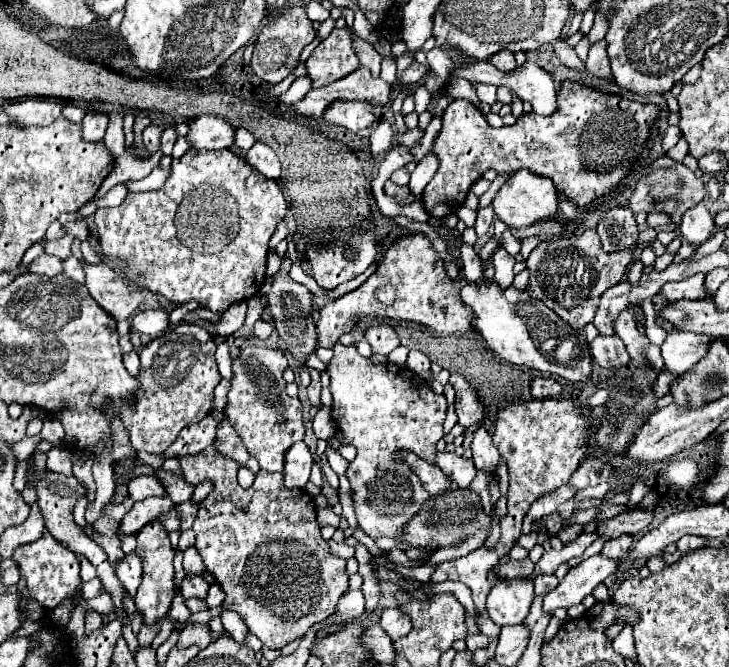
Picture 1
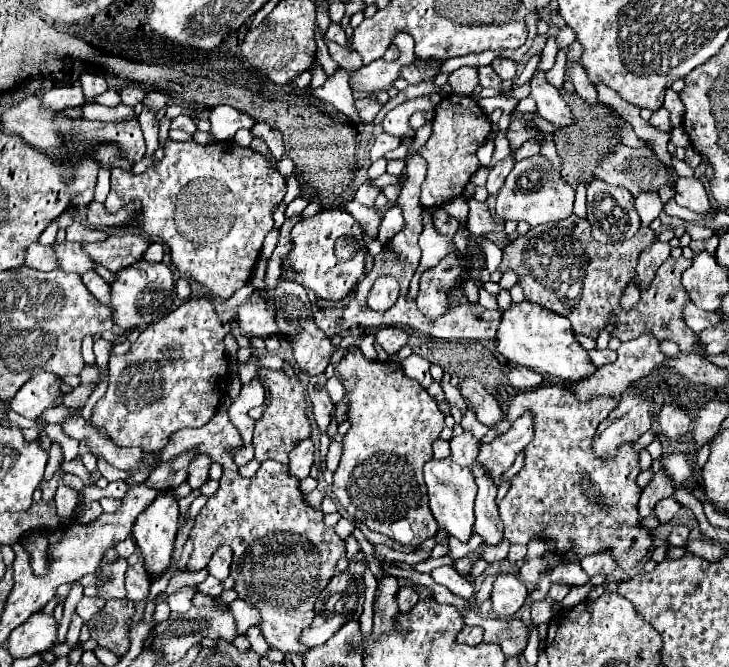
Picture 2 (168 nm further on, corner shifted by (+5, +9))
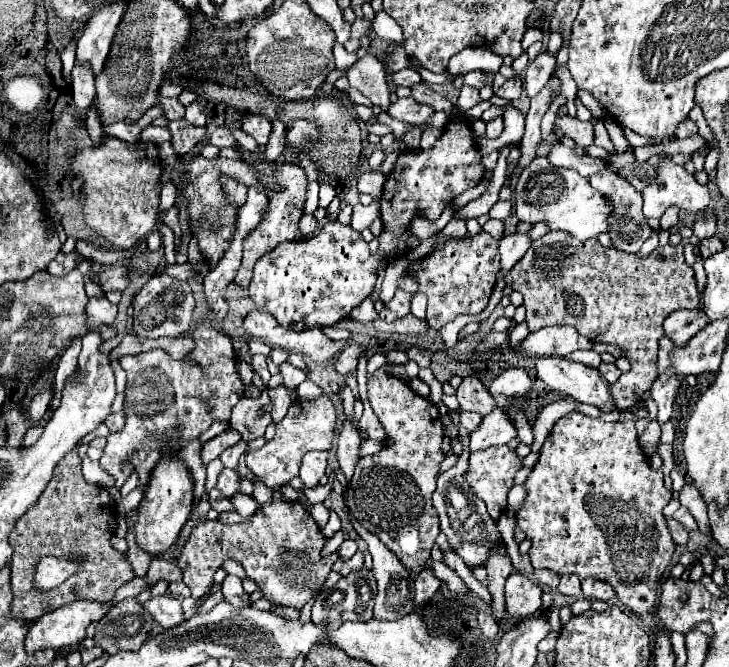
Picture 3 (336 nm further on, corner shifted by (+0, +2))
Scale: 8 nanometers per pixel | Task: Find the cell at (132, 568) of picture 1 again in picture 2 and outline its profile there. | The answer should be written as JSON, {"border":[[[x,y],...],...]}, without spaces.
{"border":[[[139,561],[137,565],[127,569],[125,575],[125,587],[127,587],[127,599],[137,603],[137,601],[147,601],[149,597],[149,587],[151,587],[151,577],[145,571],[143,563]]]}

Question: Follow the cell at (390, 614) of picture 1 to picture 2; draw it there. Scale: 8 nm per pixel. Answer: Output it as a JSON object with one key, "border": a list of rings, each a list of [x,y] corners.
{"border":[[[411,585],[401,587],[401,591],[397,595],[397,603],[399,603],[399,611],[401,613],[407,613],[407,609],[413,607],[417,601],[419,601],[419,593]]]}

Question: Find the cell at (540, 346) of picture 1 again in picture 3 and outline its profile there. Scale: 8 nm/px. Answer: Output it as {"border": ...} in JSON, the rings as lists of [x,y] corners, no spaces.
{"border":[[[536,356],[534,368],[536,378],[558,392],[564,392],[564,396],[574,396],[578,402],[586,404],[596,404],[602,412],[614,408],[610,384],[596,368],[564,360],[562,356]]]}

